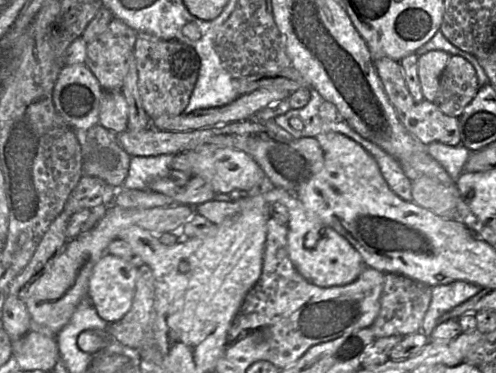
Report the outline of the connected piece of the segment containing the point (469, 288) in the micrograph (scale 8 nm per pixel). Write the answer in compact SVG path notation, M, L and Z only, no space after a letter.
M454 281L431 287L431 300L420 331L426 336L431 336L444 314L473 297L480 290L480 286L466 281Z

